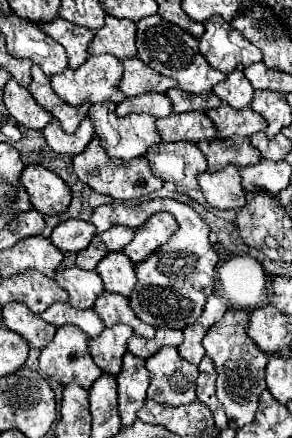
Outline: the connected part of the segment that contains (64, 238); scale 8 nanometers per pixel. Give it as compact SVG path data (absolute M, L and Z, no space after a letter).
M66 219L60 225L54 227L50 241L60 249L60 251L82 251L88 247L96 233L96 227L90 221L82 219Z

